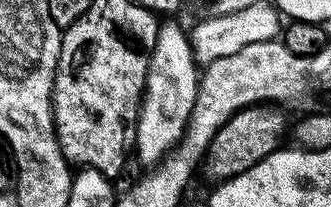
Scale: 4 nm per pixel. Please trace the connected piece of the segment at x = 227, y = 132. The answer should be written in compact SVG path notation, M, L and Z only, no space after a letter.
M256 104L239 110L214 134L207 146L201 163L201 174L213 184L227 182L230 178L249 172L261 160L265 160L274 150L284 145L283 137L288 137L289 122L282 109L274 104Z

